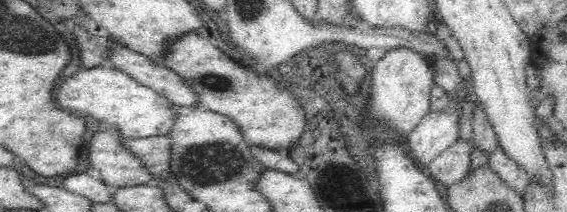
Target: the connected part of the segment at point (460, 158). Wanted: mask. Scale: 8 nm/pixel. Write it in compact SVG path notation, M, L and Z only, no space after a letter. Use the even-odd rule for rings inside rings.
M457 138L427 164L432 177L446 186L459 181L469 171L475 149L478 147L473 138Z

